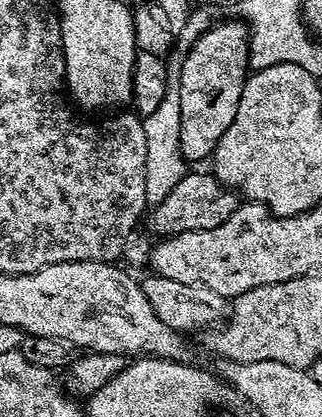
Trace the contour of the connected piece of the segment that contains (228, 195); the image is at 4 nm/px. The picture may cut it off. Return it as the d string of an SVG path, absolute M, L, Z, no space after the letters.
M188 171L180 179L180 183L172 187L172 191L161 194L155 201L158 202L155 205L153 202L152 212L149 214L151 227L158 235L173 235L220 227L238 210L240 197L231 186L222 184L213 172Z

